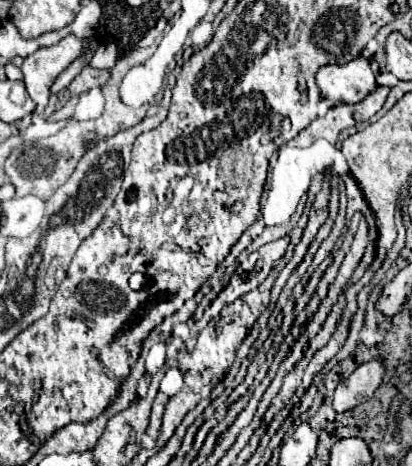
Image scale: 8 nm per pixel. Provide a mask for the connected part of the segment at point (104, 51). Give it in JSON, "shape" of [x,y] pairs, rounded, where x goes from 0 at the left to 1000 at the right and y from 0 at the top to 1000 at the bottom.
{"shape":[[[245,97],[216,139],[235,144],[235,148],[269,148],[284,135],[284,127],[289,127],[284,101],[274,101],[274,97]]]}

